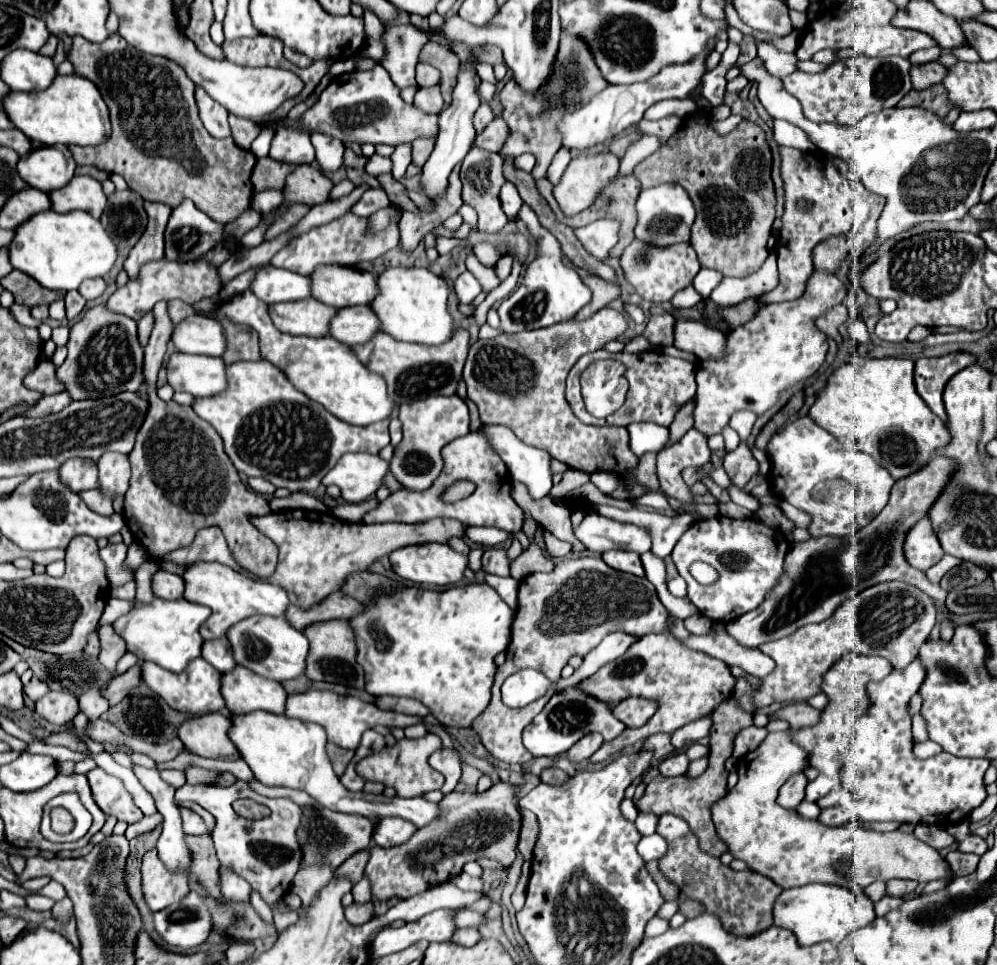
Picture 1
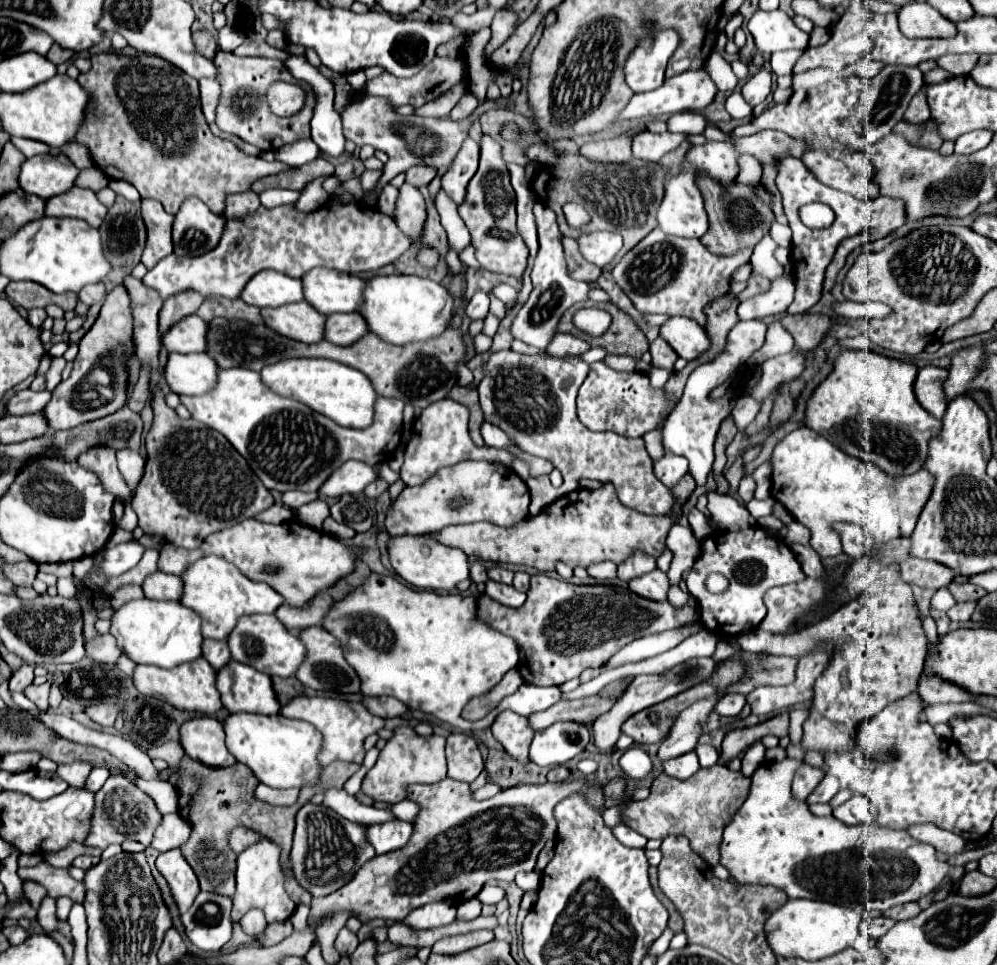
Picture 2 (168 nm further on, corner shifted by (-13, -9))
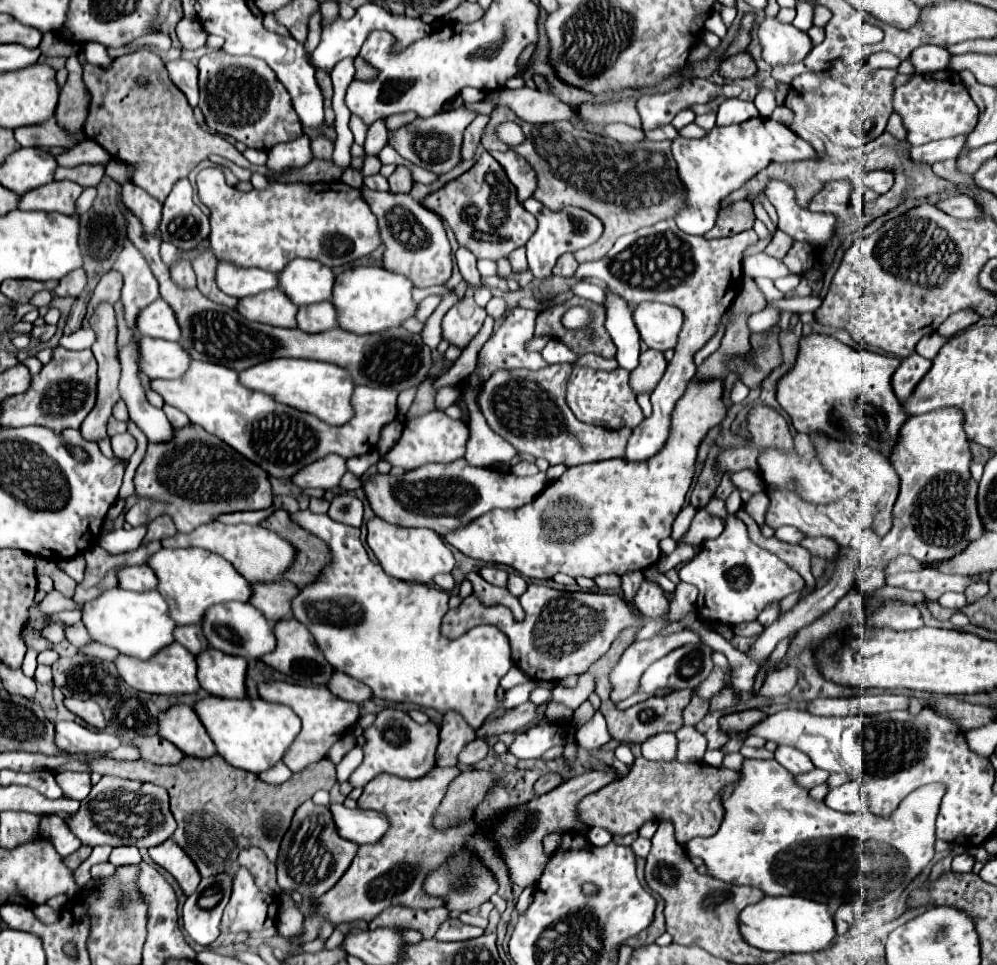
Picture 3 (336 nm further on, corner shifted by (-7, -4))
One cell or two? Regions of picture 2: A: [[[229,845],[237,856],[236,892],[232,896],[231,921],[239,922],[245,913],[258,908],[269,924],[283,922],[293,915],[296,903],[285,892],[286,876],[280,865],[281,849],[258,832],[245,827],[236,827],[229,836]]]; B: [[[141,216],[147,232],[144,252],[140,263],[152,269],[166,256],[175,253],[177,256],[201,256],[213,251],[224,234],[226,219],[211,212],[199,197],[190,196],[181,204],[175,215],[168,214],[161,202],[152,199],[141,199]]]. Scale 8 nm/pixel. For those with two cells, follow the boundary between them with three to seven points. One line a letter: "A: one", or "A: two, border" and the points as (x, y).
A: two, border (262, 839), (246, 847), (237, 856)
B: two, border (174, 215), (171, 225), (173, 252)

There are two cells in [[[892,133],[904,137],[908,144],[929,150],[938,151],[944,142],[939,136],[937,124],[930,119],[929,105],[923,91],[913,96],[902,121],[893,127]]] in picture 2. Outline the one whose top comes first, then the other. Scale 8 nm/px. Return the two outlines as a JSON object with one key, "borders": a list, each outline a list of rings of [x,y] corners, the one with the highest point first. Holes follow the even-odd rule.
{"borders":[[[[923,91],[913,96],[911,103],[903,115],[902,121],[909,124],[920,125],[930,120],[929,105]]],[[[931,119],[920,125],[899,121],[893,127],[892,133],[904,137],[908,144],[929,148],[929,150],[938,151],[944,142],[942,136],[939,136],[937,124]]]]}

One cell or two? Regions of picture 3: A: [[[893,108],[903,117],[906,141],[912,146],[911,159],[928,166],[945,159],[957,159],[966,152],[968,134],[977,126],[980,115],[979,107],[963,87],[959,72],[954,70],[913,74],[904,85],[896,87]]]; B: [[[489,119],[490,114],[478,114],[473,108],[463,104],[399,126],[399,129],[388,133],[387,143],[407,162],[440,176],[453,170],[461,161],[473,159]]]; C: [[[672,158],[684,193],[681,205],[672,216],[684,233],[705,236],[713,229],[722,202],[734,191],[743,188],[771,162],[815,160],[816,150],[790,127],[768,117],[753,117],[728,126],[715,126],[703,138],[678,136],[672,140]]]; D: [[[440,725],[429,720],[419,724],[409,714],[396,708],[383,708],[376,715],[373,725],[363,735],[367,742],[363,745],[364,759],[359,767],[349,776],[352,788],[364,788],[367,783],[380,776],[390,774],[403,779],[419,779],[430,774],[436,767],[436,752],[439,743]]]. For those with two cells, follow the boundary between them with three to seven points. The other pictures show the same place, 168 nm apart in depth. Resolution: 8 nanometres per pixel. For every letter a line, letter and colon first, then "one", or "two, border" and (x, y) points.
A: two, border (967, 134), (956, 134), (912, 146)
B: two, border (477, 113), (463, 131), (459, 152), (460, 161)
C: one
D: one

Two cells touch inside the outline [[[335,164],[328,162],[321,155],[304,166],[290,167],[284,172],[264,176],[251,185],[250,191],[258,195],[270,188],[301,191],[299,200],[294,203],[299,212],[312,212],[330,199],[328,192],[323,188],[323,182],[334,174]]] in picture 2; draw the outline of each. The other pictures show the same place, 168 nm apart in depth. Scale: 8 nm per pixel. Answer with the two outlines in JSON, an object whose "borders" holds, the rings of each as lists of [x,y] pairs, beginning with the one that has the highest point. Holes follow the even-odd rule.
{"borders":[[[[320,155],[316,160],[308,162],[304,166],[290,167],[290,169],[286,169],[284,172],[255,180],[251,185],[250,191],[258,195],[270,188],[302,191],[315,178],[323,177],[323,175],[333,175],[334,167],[335,164],[328,162]]],[[[330,175],[319,176],[319,178],[315,178],[315,180],[312,180],[312,182],[303,188],[301,191],[302,195],[299,197],[299,200],[294,203],[295,208],[297,208],[299,212],[312,212],[326,204],[331,196],[324,190],[322,185],[329,177]]]]}

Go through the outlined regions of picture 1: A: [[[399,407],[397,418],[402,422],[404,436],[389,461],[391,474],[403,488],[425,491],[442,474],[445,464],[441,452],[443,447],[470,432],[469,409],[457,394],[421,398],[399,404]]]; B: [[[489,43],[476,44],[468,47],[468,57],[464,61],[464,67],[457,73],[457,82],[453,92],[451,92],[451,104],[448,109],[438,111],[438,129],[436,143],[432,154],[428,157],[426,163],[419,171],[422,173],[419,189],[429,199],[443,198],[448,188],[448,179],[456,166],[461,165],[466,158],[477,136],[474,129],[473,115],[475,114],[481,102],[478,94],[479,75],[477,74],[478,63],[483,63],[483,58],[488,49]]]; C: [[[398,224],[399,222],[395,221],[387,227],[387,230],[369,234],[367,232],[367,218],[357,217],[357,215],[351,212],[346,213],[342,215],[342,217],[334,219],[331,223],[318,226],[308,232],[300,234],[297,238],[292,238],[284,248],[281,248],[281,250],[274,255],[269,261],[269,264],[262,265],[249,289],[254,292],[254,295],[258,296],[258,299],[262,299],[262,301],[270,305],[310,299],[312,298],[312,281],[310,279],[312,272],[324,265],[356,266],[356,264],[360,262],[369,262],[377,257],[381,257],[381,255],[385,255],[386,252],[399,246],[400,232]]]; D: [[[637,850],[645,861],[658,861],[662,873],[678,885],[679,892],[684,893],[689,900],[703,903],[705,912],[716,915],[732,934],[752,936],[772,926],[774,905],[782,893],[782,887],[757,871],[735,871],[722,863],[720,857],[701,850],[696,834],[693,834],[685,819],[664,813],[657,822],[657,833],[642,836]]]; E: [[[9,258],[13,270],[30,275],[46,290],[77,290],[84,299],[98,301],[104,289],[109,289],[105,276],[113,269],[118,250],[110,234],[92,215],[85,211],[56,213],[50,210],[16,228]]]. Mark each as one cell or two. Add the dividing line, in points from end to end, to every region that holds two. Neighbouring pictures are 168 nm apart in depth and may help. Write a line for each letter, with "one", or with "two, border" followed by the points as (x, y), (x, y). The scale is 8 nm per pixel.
A: one
B: one
C: two, border (269, 264), (289, 269), (309, 276)
D: two, border (657, 833), (666, 842), (666, 851), (657, 860)
E: two, border (104, 278), (87, 278), (79, 285), (78, 289)

